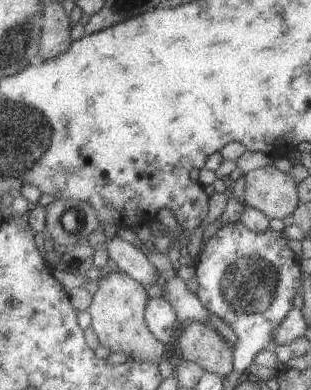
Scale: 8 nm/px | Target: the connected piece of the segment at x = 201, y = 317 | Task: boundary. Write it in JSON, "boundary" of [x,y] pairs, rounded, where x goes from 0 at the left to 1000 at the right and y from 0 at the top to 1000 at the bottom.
{"boundary":[[[563,710],[518,723],[514,731],[524,733],[531,769],[563,790],[585,828],[646,823],[672,833],[682,800],[653,779],[633,751],[601,738],[601,723],[588,713]]]}

